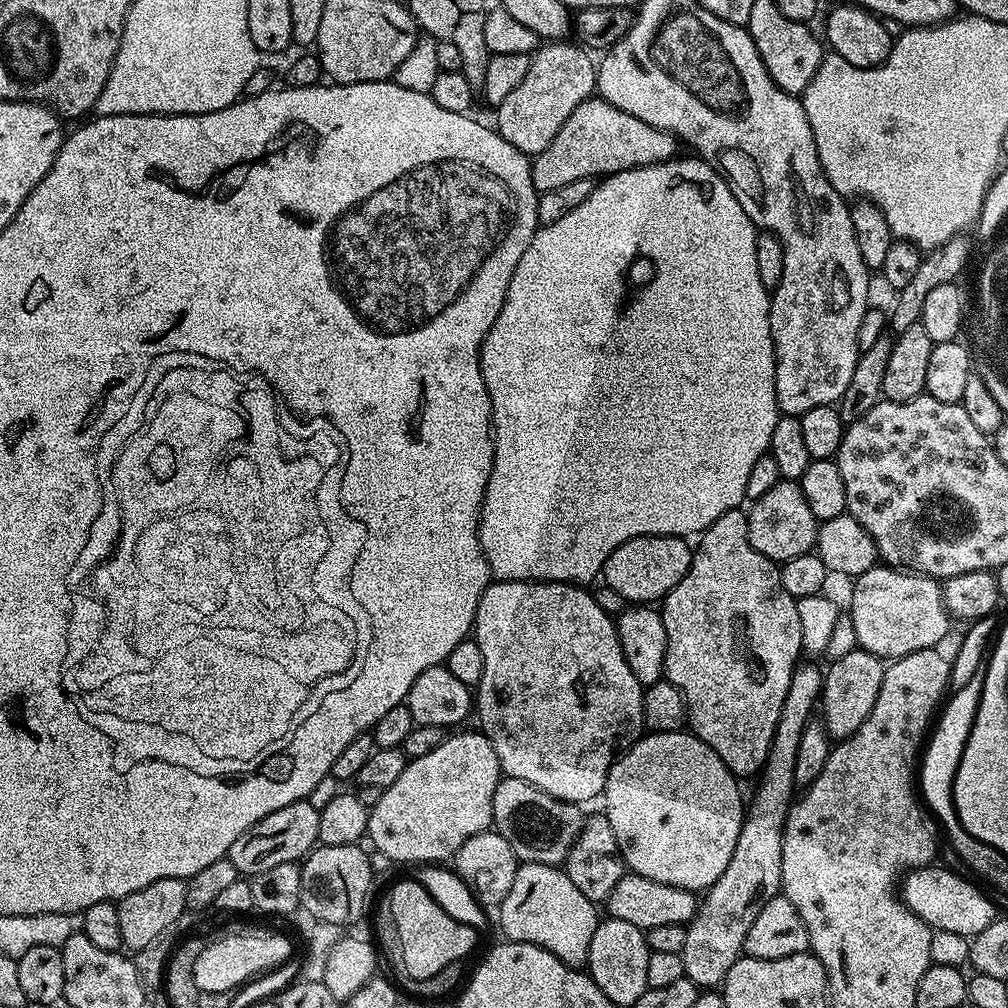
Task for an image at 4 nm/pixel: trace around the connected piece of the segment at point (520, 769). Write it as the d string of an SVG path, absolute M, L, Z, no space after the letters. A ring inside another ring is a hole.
M496 580L489 583L482 598L478 598L474 625L474 638L478 642L478 650L482 650L482 678L474 689L474 712L477 717L480 715L479 731L483 732L490 746L494 746L494 754L498 754L501 773L510 778L522 778L522 782L530 782L530 786L538 786L538 790L564 800L567 804L581 806L587 805L587 800L592 800L595 796L597 799L603 793L614 757L621 750L631 748L646 732L645 685L638 682L634 670L630 670L630 662L626 662L626 654L622 654L622 642L616 633L615 619L606 610L602 610L602 606L598 606L595 595L588 591L587 587L578 584L563 584L553 580Z

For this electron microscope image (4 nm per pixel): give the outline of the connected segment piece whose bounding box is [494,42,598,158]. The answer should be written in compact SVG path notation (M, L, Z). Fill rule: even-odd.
M545 43L532 56L526 78L518 82L518 87L502 103L495 105L496 131L502 138L506 138L506 142L510 142L510 146L522 150L529 158L546 150L546 146L554 142L554 134L562 130L562 122L566 122L566 118L574 114L574 109L597 91L598 68L594 60L592 64L588 57L591 55L579 43L568 43Z

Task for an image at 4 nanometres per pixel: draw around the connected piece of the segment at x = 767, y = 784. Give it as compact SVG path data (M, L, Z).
M797 666L792 672L790 678L790 690L786 690L786 702L782 702L782 714L778 714L778 726L776 733L772 739L772 745L768 751L768 760L764 763L762 773L759 775L758 781L760 785L756 788L756 794L751 796L750 803L747 805L744 814L744 825L738 834L738 846L734 846L734 854L730 858L730 866L726 866L726 870L722 870L722 878L718 878L718 882L714 882L711 888L703 893L702 899L699 901L696 913L686 925L686 946L680 952L680 957L684 963L684 974L688 979L696 983L697 988L701 990L712 990L717 986L723 985L726 974L730 974L730 966L734 966L734 962L740 959L744 951L744 943L746 942L746 934L750 931L750 926L754 923L754 918L758 918L758 910L762 910L762 906L766 906L766 902L770 902L770 898L781 895L782 889L780 886L780 875L782 874L782 842L784 841L784 824L788 820L788 809L794 803L794 792L792 796L792 788L797 787L796 779L794 778L794 758L798 758L798 742L802 742L802 730L806 730L809 720L813 719L815 710L822 700L822 693L824 690L824 672L816 668L804 668L804 666Z

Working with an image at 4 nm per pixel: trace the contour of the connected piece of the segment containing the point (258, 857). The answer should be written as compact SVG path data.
M299 800L290 806L282 806L282 810L274 810L274 814L266 814L262 822L254 822L250 830L243 832L234 841L234 846L230 846L226 858L234 862L237 873L244 878L262 874L262 870L271 870L274 866L303 861L304 857L317 847L320 839L319 821L320 810L310 806L307 800Z

